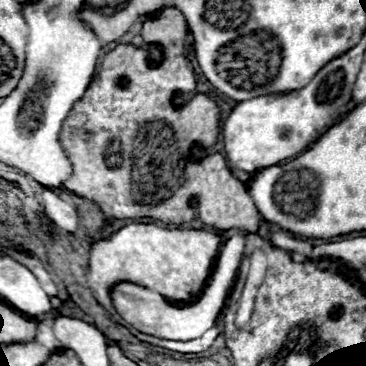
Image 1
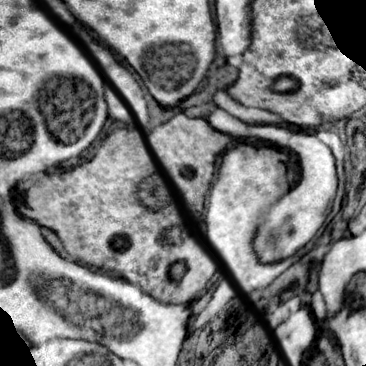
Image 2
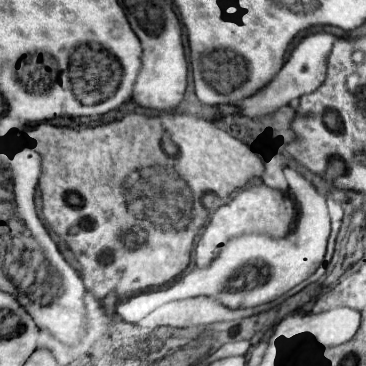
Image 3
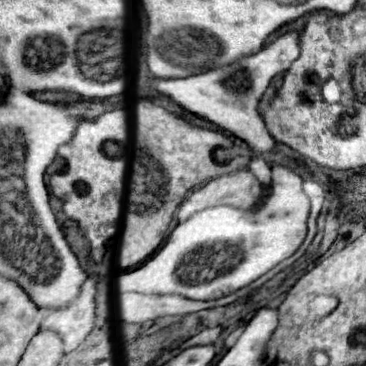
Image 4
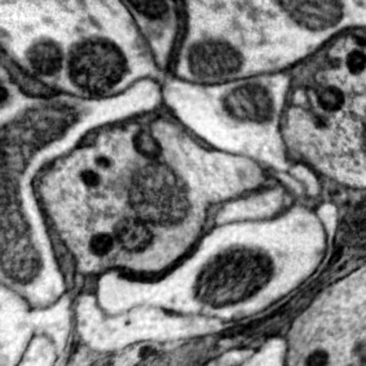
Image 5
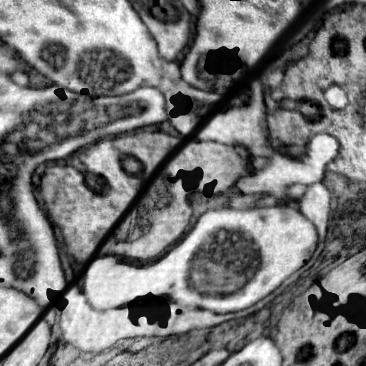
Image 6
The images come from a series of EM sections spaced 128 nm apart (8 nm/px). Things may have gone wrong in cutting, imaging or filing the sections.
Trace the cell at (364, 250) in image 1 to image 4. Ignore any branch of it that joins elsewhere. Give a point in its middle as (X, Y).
(223, 97)

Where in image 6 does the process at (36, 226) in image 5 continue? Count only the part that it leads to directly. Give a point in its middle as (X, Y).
(29, 127)

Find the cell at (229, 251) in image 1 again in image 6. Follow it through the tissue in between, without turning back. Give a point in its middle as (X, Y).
(232, 258)

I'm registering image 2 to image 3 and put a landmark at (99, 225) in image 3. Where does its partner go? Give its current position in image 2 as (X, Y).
(135, 238)

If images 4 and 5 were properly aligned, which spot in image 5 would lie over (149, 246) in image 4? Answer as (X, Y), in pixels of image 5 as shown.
(175, 261)

